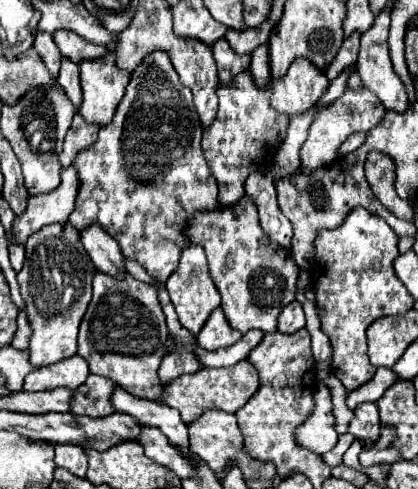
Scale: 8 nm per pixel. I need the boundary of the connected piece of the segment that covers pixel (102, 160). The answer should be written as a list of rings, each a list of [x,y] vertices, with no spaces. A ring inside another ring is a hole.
[[[156,50],[148,54],[132,72],[130,84],[112,122],[102,126],[96,144],[82,150],[76,156],[76,162],[72,162],[80,178],[80,192],[68,222],[78,230],[100,224],[112,238],[118,240],[124,256],[144,266],[154,280],[164,282],[176,270],[180,254],[188,246],[184,230],[194,212],[220,208],[218,184],[214,174],[208,170],[200,140],[202,124],[192,104],[192,92],[182,86],[166,52]]]

